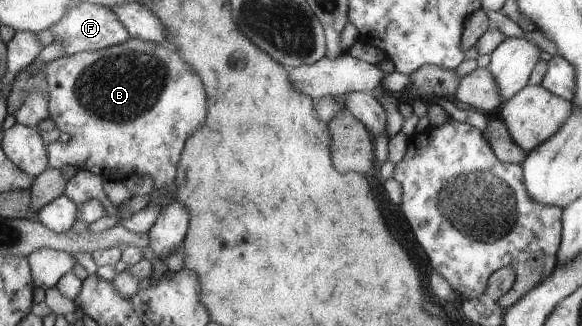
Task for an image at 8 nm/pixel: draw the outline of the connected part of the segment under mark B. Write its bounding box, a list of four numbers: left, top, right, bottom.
[39,37,207,208]

